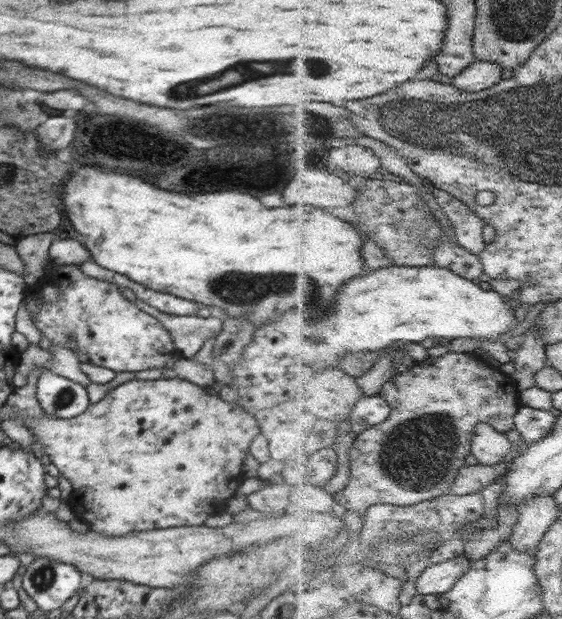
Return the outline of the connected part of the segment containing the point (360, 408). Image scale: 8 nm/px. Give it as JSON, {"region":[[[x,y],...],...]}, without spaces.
{"region":[[[365,394],[350,417],[354,434],[359,437],[365,431],[385,423],[392,411],[393,406],[383,396]]]}

